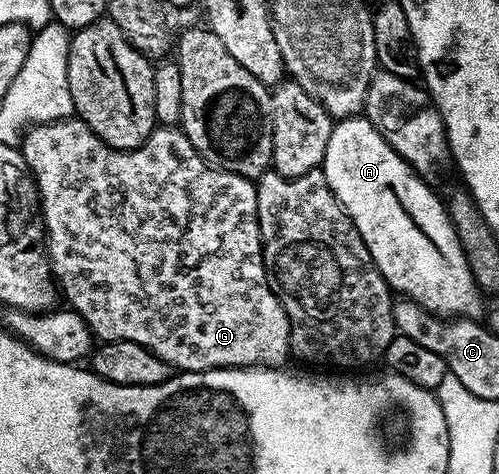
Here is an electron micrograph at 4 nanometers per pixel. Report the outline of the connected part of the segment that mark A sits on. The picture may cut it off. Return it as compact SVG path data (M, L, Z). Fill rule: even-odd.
M350 117L334 122L323 170L327 185L340 201L342 209L352 217L355 229L363 237L379 273L398 296L414 299L433 315L475 320L482 318L483 291L473 279L467 257L463 257L459 237L455 237L455 229L445 211L444 202L439 198L438 192L436 195L425 184L426 180L407 161L403 161L403 157L399 157L399 153L395 153L391 145L387 145L379 129L375 129L369 119Z

